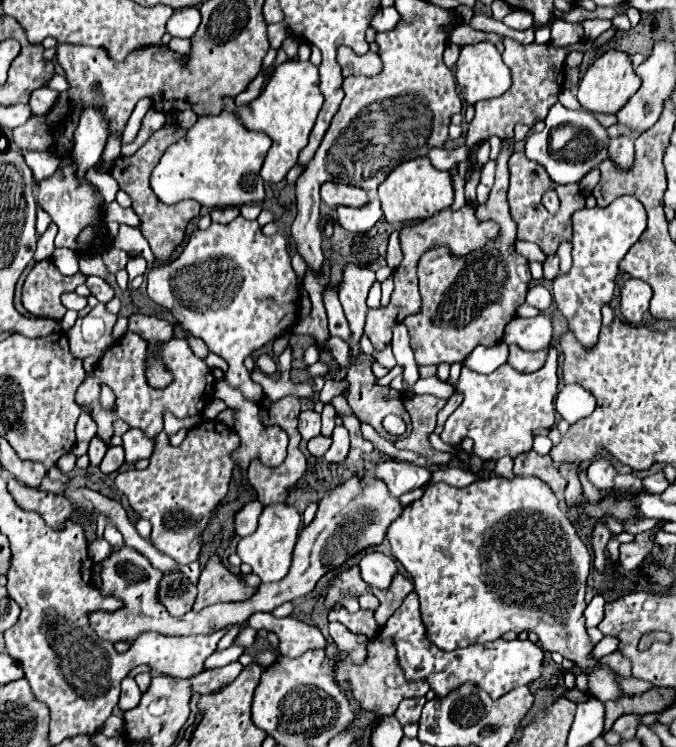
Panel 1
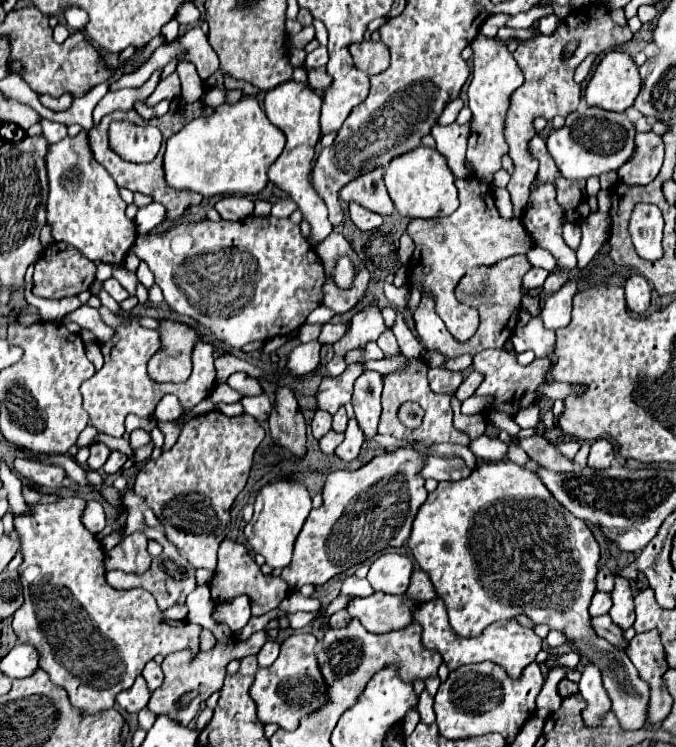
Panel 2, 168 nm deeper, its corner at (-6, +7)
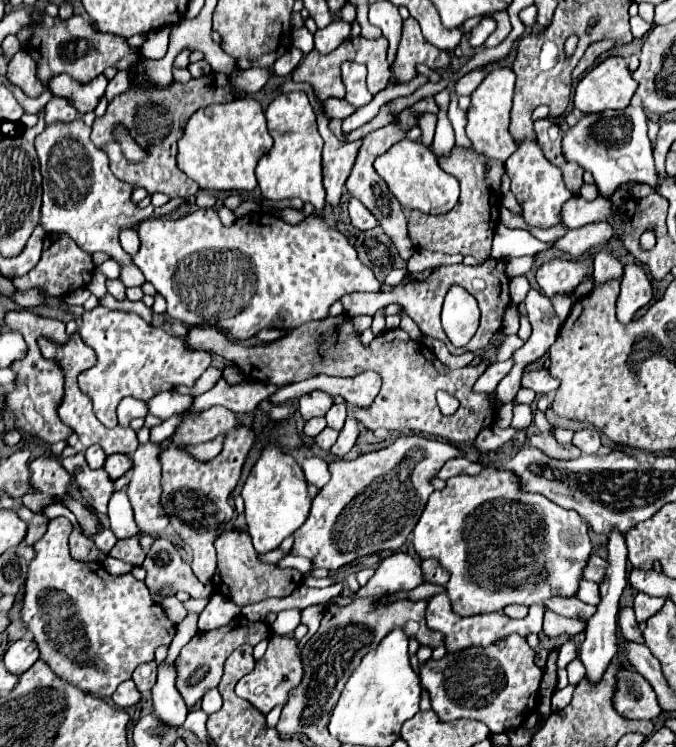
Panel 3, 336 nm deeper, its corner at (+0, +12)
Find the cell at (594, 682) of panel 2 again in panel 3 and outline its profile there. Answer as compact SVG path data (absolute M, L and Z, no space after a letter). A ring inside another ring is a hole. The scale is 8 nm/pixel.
M614 528L608 534L608 568L606 568L606 574L604 574L604 578L600 582L600 604L596 606L594 616L588 620L588 632L584 632L586 640L584 640L582 648L580 648L580 660L586 666L586 680L592 680L592 684L596 684L596 680L600 680L602 672L608 668L610 660L618 652L618 636L616 636L618 624L616 624L616 616L618 616L618 610L620 610L622 590L628 584L626 568L628 568L626 538L624 538L624 534L620 530Z

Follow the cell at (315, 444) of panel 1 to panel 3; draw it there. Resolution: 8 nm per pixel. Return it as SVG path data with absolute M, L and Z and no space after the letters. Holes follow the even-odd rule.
M324 428L314 440L316 440L316 444L322 448L322 450L330 450L332 448L332 444L336 442L336 438L338 438L338 432L336 430L332 430L332 428Z

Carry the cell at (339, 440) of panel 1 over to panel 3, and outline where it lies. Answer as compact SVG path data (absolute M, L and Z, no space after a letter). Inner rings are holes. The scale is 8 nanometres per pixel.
M348 412L348 418L346 418L346 424L344 428L340 430L340 436L336 440L336 444L330 448L330 452L338 458L342 458L344 454L350 452L350 448L356 444L356 438L358 438L358 426L356 426L356 418Z

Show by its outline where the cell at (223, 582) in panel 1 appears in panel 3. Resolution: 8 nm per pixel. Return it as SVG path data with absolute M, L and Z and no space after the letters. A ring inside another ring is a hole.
M226 530L216 538L214 546L218 552L218 568L212 578L212 588L228 600L236 602L238 606L248 606L272 596L290 596L292 590L296 590L298 584L302 584L302 574L298 570L280 568L276 564L264 564L260 560L260 554L254 550L248 532Z

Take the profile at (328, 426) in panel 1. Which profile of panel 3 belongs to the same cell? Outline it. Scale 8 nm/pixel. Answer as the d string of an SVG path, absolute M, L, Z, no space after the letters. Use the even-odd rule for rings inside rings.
M334 404L334 406L330 408L330 412L326 414L326 420L328 420L328 426L330 426L330 428L342 430L344 420L346 420L346 404Z

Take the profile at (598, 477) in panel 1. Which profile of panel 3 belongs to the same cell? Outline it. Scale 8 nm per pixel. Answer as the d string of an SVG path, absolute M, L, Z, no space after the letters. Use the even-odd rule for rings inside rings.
M584 428L584 430L578 430L574 434L574 444L584 452L584 454L596 454L598 448L600 448L600 432L594 430L594 428Z

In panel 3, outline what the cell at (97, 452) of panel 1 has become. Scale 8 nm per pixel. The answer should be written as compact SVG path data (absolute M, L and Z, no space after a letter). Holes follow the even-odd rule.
M90 446L86 450L86 462L88 462L90 468L94 468L94 470L102 468L104 460L106 460L106 454L104 454L104 450L100 446Z

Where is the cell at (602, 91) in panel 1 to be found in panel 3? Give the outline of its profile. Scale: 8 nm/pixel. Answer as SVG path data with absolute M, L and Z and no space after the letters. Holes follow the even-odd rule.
M608 56L596 64L574 90L574 108L582 114L596 114L608 108L622 110L630 104L636 82L620 56Z

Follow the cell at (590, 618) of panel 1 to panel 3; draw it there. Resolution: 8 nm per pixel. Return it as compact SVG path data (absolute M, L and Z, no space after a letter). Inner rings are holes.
M580 580L578 590L576 590L576 598L580 598L580 600L582 600L582 602L586 602L586 604L596 606L596 604L600 602L600 598L598 598L598 596L600 596L600 594L598 594L598 584L596 584L596 582Z

